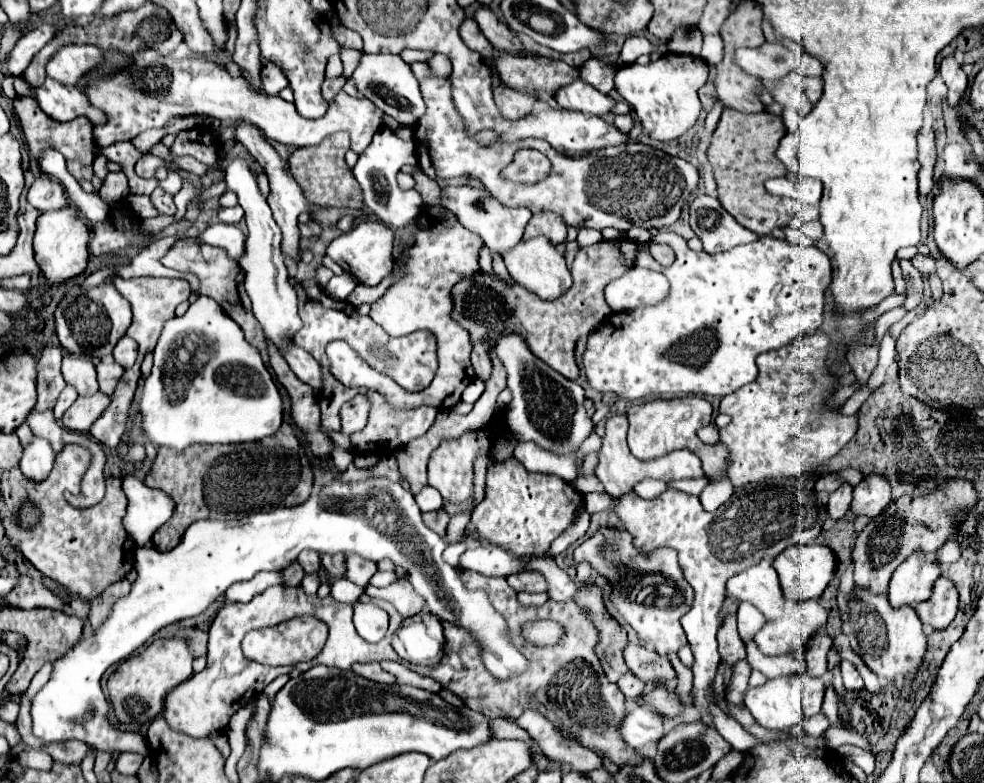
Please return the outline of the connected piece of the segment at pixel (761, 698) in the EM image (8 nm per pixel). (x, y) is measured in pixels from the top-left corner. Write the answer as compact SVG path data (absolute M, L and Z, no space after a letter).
M794 675L770 679L766 685L748 689L744 697L744 707L752 713L758 725L766 729L786 731L802 723L802 711L792 707L790 689Z

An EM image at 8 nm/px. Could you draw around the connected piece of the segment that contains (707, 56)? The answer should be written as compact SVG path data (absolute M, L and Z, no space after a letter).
M703 35L700 57L708 65L714 65L714 63L722 61L722 39L720 39L720 35Z

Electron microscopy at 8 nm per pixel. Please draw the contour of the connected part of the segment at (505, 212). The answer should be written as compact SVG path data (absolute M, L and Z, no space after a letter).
M448 185L446 189L442 189L442 205L448 211L452 211L466 229L478 233L478 237L484 241L484 245L490 251L498 251L498 253L512 249L522 239L524 227L532 217L528 209L506 207L498 199L494 199L488 189L472 187L472 185Z

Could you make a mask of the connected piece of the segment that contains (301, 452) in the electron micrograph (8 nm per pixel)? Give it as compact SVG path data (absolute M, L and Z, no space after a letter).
M284 423L272 437L254 443L192 445L184 453L174 453L166 447L158 449L158 457L144 483L172 497L176 509L170 521L154 533L152 545L158 551L174 549L188 525L198 519L214 519L230 511L254 513L304 503L314 479L306 453L308 451L296 439L292 423Z

